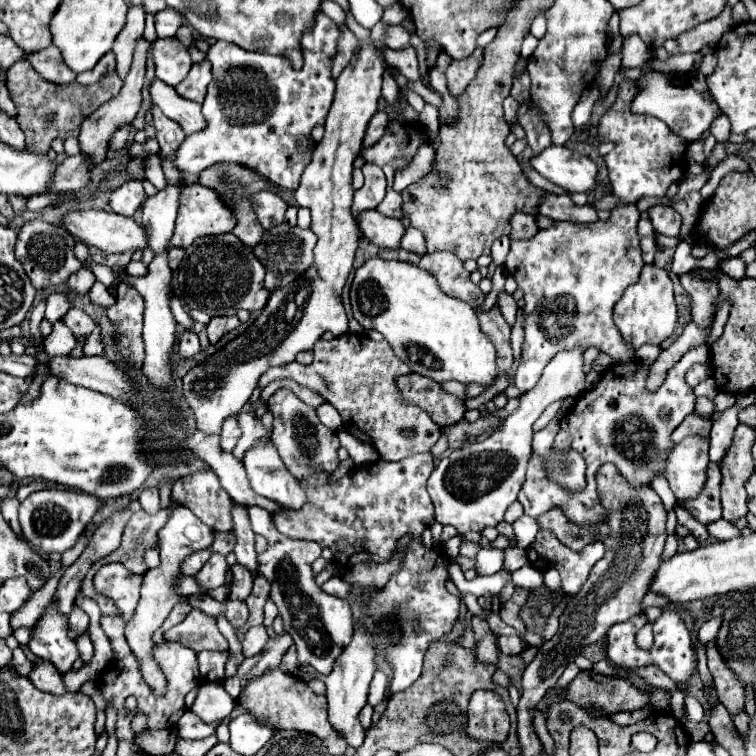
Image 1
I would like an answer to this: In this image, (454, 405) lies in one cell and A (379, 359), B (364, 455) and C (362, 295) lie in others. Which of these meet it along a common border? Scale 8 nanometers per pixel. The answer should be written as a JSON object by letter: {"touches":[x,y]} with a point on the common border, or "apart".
{"A":{"touches":[414,403]},"B":"apart","C":{"touches":[425,376]}}

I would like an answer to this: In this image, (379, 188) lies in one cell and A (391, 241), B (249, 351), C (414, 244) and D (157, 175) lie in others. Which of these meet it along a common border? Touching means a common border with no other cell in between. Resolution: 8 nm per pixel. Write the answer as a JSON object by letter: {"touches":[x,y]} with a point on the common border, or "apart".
{"A":{"touches":[365,210]},"B":{"touches":[351,205]},"C":"apart","D":"apart"}

